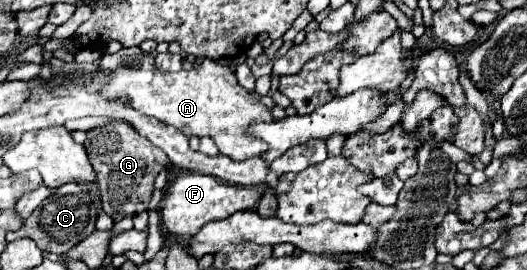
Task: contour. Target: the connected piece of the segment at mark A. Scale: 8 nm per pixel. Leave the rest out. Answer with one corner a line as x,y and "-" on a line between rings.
121,48
115,54
103,54
99,64
109,74
109,84
101,88
103,96
115,98
119,94
127,94
129,104
137,112
175,126
187,138
213,138
219,152
235,162
261,156
261,152
265,152
265,142
249,136
247,130
255,122
273,122
273,114
257,98
257,94
239,86
229,66
221,66
215,60
203,60
199,68
189,72
161,72
155,66
153,54
139,48

